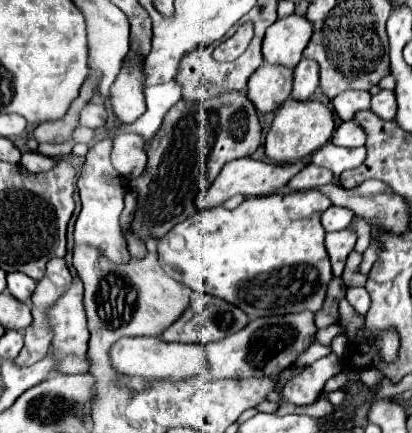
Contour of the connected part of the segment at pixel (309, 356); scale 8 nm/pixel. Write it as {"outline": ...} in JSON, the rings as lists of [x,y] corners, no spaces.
{"outline":[[[312,342],[312,344],[296,358],[294,368],[296,368],[296,370],[306,368],[306,366],[310,366],[312,362],[316,362],[318,358],[324,358],[328,352],[332,352],[328,346],[322,346],[322,344],[318,344],[318,342]]]}

